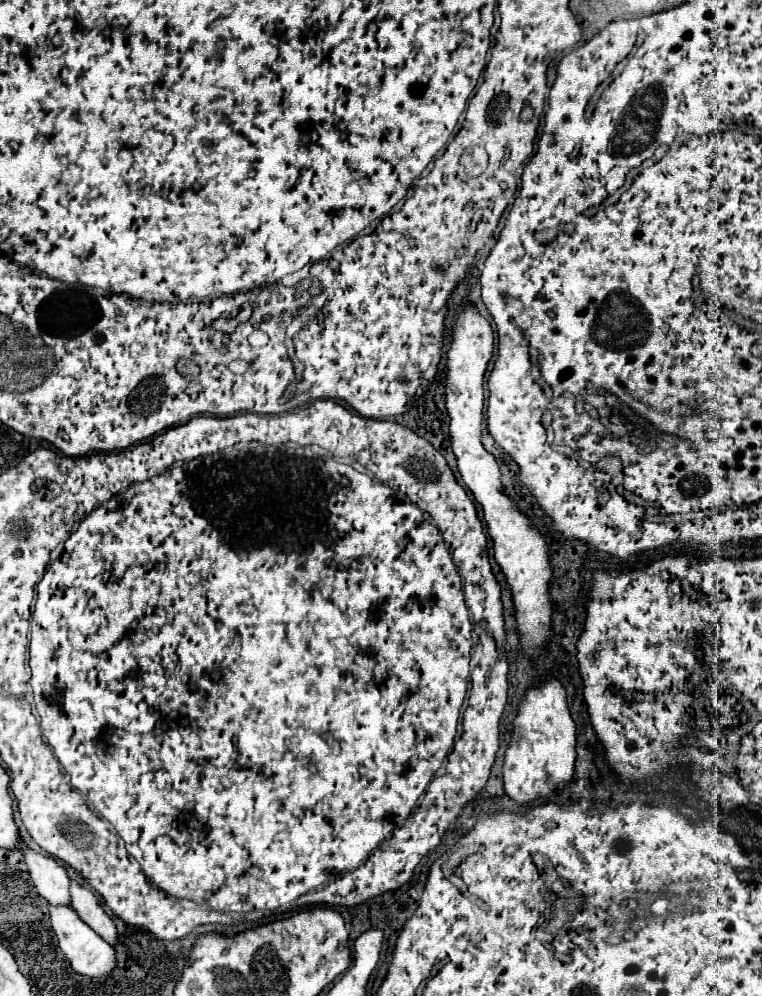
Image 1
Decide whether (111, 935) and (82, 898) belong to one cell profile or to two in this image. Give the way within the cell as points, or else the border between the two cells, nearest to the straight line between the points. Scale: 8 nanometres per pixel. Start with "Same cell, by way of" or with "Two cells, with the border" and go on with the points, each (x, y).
Same cell, by way of (100, 918)

